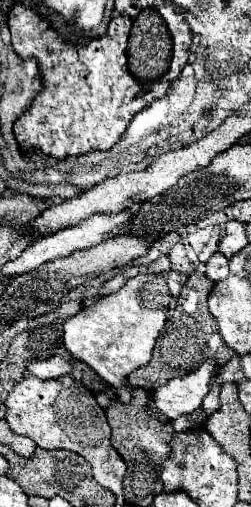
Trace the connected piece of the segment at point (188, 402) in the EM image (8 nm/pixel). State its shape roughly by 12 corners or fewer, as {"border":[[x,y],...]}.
{"border":[[214,364],[154,392],[158,410],[170,420],[192,414],[210,390]]}

